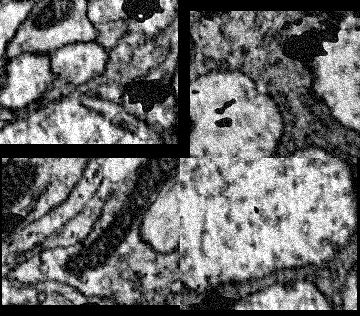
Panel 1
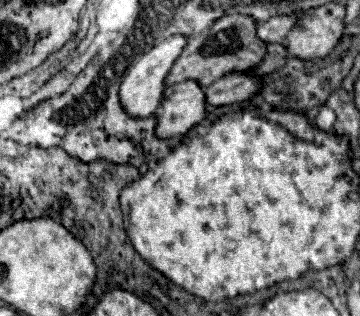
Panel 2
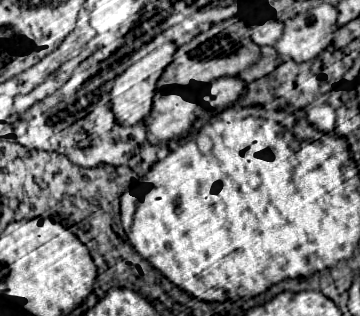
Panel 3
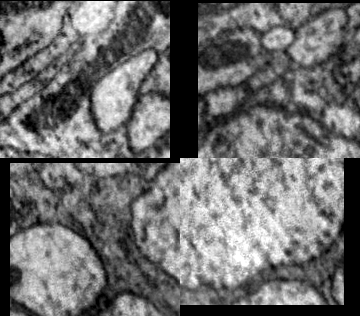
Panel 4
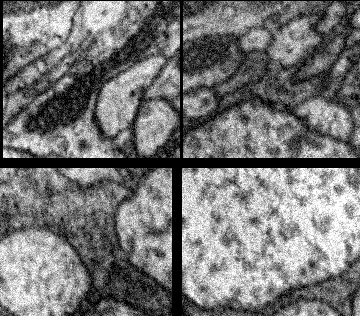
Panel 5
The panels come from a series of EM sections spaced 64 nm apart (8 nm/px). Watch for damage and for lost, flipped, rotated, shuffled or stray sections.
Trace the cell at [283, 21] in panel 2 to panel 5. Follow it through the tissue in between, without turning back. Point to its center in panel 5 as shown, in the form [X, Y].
[258, 40]

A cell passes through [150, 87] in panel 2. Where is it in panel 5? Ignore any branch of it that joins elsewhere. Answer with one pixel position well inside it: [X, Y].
[118, 104]

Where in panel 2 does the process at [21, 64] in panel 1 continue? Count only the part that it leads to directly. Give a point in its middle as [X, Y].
[183, 105]

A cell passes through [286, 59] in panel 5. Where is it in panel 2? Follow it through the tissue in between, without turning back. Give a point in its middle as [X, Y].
[318, 31]

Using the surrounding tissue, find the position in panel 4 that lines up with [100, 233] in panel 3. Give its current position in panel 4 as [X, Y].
[109, 238]

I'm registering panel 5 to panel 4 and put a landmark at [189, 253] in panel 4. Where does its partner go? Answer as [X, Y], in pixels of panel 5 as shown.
[208, 274]

